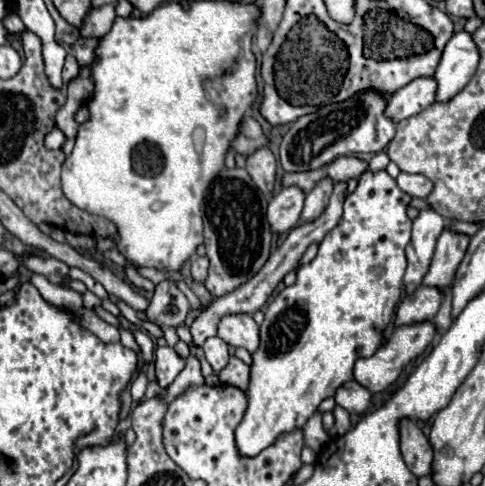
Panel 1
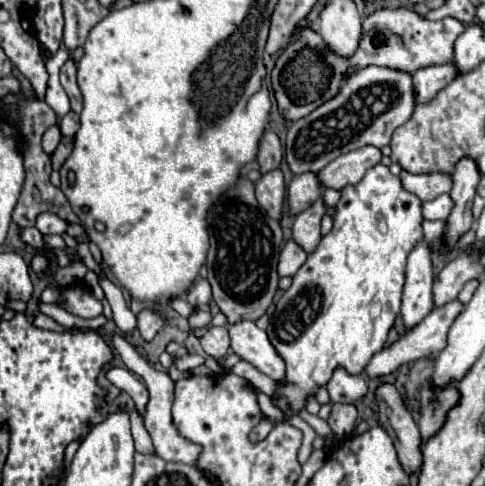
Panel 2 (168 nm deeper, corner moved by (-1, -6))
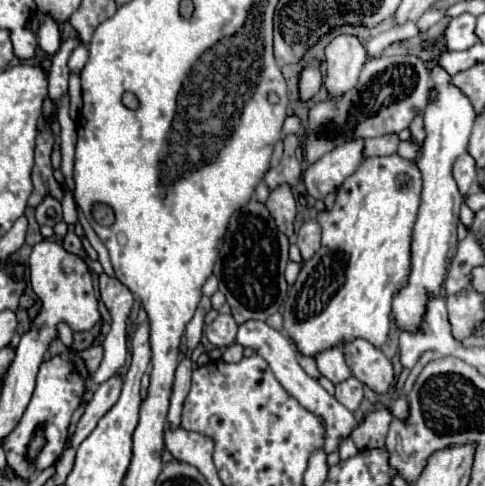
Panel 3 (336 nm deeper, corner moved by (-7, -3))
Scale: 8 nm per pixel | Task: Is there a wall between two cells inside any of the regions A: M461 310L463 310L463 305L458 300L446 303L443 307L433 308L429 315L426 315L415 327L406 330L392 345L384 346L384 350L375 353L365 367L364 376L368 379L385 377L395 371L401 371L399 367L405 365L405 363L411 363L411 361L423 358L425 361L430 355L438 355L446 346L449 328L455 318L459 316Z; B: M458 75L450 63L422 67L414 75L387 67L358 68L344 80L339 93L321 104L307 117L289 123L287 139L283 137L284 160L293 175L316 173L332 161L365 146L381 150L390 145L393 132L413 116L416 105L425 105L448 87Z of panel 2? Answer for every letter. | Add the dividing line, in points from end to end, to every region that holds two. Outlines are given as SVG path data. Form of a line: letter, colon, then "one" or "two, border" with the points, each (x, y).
A: one
B: two, border (412, 75), (412, 91), (416, 104)

